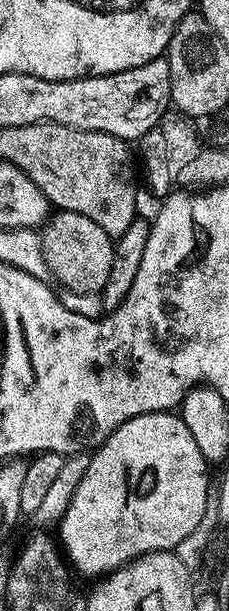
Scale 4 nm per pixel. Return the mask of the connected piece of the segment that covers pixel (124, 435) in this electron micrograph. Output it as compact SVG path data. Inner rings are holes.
M160 412L157 414L142 414L133 420L129 420L125 424L121 424L115 431L103 441L103 445L90 455L88 470L84 474L84 478L77 487L75 495L72 498L73 504L82 504L83 502L107 502L107 510L115 513L115 538L119 538L119 554L131 554L134 558L138 558L140 554L149 554L152 550L174 551L175 546L184 540L201 521L201 516L205 513L206 496L209 491L207 485L207 469L209 463L203 458L197 442L193 438L192 432L183 423L182 417L175 412Z

